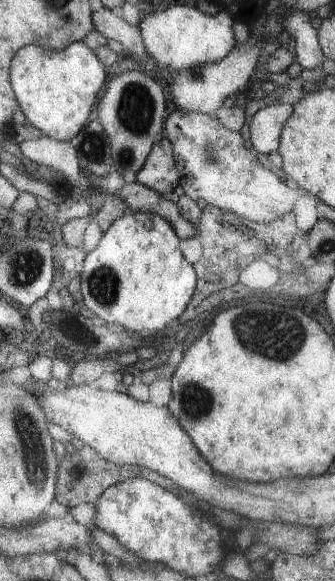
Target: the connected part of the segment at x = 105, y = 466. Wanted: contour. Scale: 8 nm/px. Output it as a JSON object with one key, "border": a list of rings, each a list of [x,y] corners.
{"border":[[[84,446],[83,449],[76,449],[75,453],[67,454],[66,457],[60,460],[59,471],[57,471],[56,497],[54,499],[68,509],[75,508],[83,503],[98,502],[103,491],[106,491],[109,487],[117,483],[125,482],[132,478],[145,479],[150,483],[165,487],[165,489],[169,489],[171,493],[175,493],[177,497],[181,497],[181,501],[190,503],[189,499],[183,497],[181,491],[179,491],[167,477],[162,477],[159,473],[151,471],[151,469],[138,467],[137,465],[116,465],[108,463],[99,456],[99,453],[97,453],[95,449],[88,446]]]}

